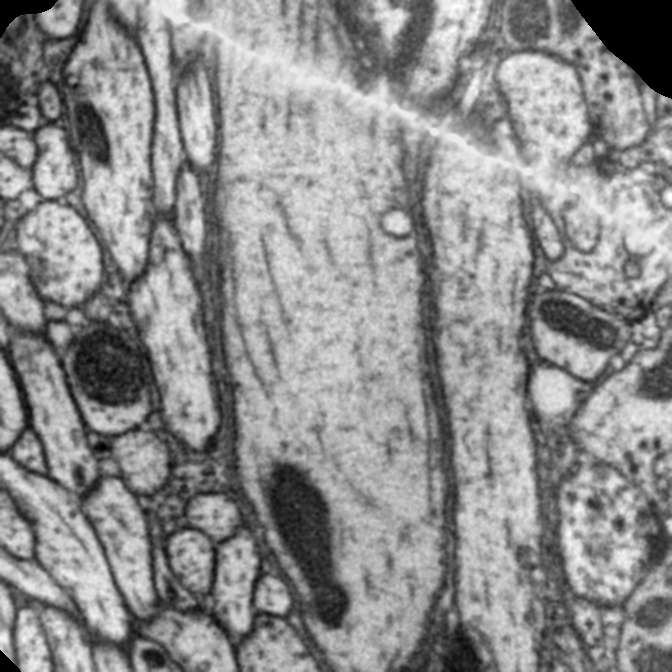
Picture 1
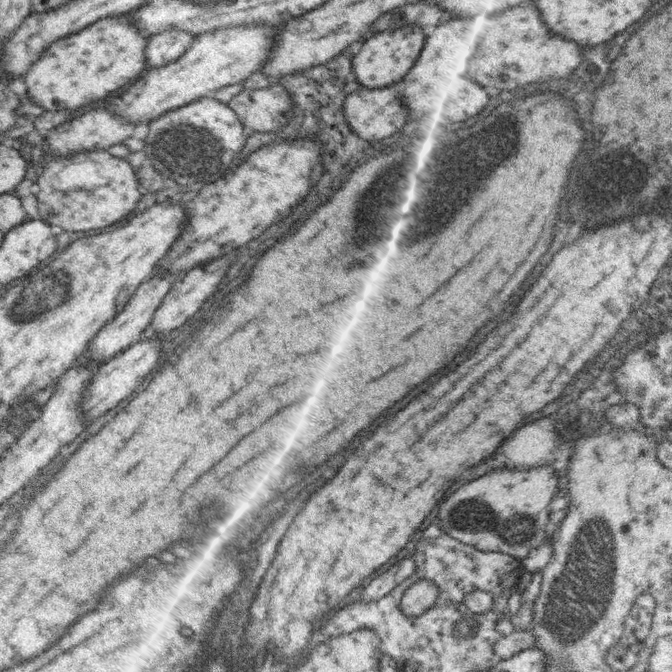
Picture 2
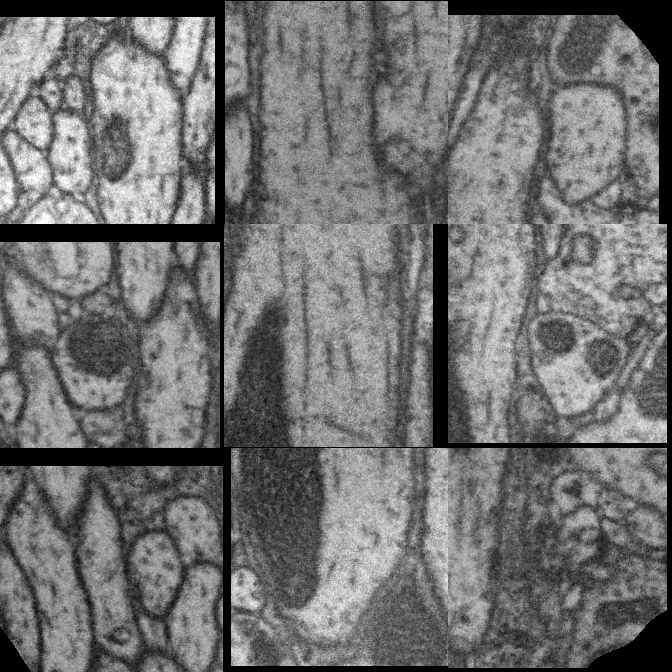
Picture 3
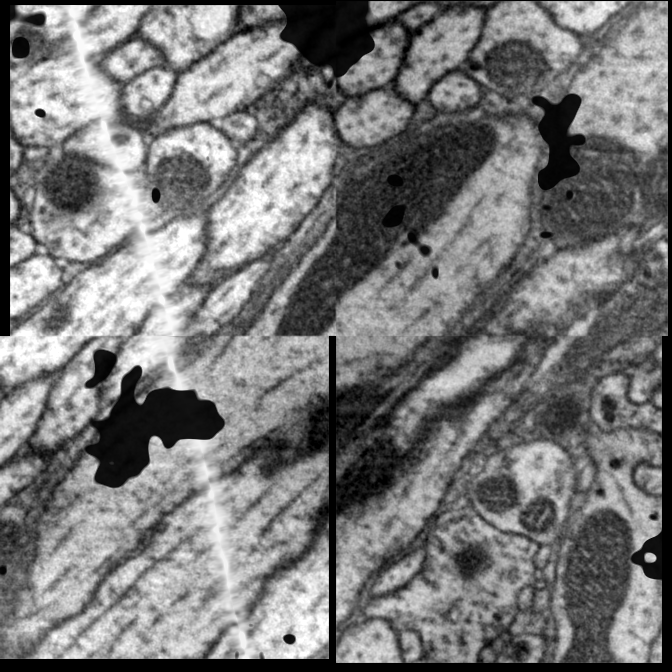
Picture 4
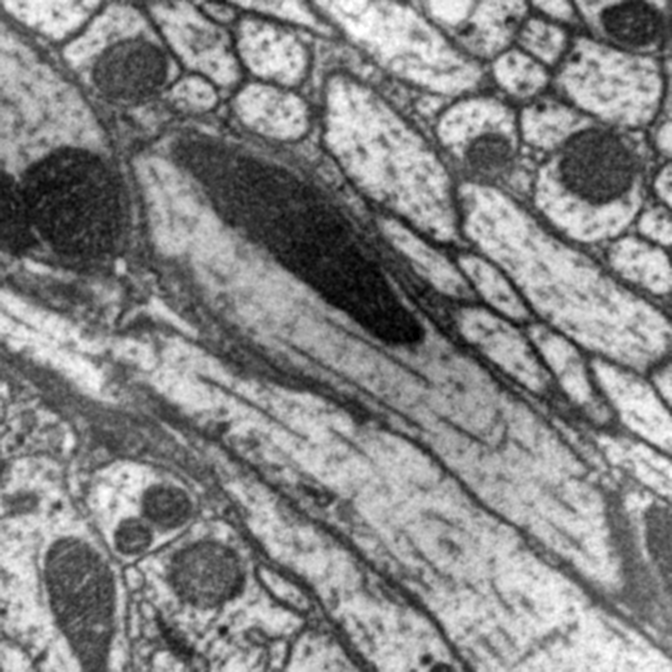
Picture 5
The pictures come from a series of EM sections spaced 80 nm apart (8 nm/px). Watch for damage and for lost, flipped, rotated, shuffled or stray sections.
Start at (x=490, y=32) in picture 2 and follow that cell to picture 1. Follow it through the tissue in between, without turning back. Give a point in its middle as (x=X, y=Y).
(x=272, y=660)

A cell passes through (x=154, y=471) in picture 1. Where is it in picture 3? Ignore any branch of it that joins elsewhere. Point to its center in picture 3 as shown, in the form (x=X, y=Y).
(x=109, y=429)

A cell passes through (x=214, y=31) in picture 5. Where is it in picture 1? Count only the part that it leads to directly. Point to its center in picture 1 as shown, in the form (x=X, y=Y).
(x=238, y=567)

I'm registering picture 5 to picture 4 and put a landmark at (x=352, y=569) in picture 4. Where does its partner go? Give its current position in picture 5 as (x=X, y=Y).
(x=326, y=573)

